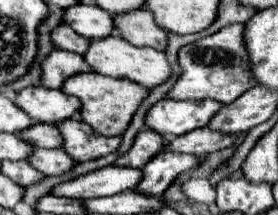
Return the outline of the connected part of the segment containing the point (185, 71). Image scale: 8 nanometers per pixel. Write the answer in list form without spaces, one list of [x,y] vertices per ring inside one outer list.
[[[232,24],[222,28],[220,32],[202,38],[194,44],[188,44],[180,50],[180,66],[182,76],[168,94],[168,98],[176,100],[204,100],[212,98],[222,104],[234,102],[238,96],[242,96],[246,90],[256,86],[256,80],[250,72],[250,56],[244,44],[244,26]]]

